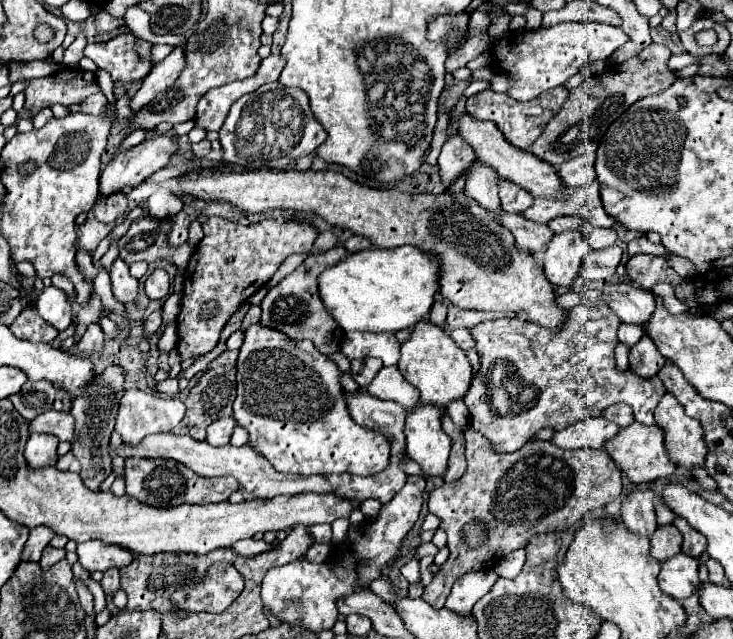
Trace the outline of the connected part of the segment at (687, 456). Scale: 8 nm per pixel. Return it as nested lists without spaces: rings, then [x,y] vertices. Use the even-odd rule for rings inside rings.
[[[670,394],[662,398],[654,416],[656,424],[664,430],[666,452],[674,460],[674,464],[686,470],[704,466],[706,444],[700,422],[686,416],[682,406],[678,406],[678,402],[670,398]]]

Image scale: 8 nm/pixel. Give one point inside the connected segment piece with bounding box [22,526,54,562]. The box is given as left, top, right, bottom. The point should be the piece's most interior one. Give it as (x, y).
(38, 540)

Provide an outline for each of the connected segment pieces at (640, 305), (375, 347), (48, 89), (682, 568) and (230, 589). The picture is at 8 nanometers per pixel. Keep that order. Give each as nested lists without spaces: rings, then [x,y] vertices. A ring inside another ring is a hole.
[[[628,280],[606,282],[600,290],[602,300],[614,310],[614,314],[622,322],[634,322],[644,328],[646,318],[650,318],[654,310],[654,294],[650,290],[642,290]]]
[[[348,332],[342,342],[342,354],[354,358],[380,358],[384,366],[394,366],[400,358],[400,342],[392,332]]]
[[[62,68],[52,76],[30,80],[30,86],[26,88],[26,108],[32,114],[38,114],[52,104],[80,104],[80,100],[96,92],[100,92],[100,86],[94,80],[94,72]]]
[[[676,554],[662,562],[660,574],[658,574],[660,590],[676,600],[684,600],[698,590],[698,560],[690,558],[686,554]]]
[[[226,560],[214,562],[204,580],[174,592],[170,602],[176,610],[190,610],[190,612],[224,612],[242,592],[244,578],[240,572]]]

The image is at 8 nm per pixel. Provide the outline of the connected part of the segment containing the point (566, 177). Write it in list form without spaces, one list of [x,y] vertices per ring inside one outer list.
[[[592,152],[582,154],[578,158],[572,158],[570,162],[564,162],[562,166],[558,166],[558,174],[564,180],[564,184],[570,188],[588,186],[590,182],[596,180],[594,162],[596,162],[596,156]]]

